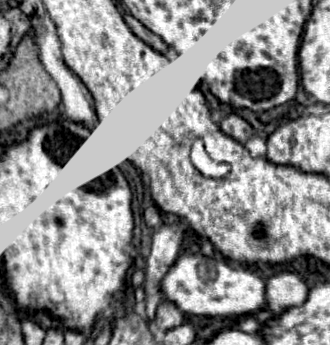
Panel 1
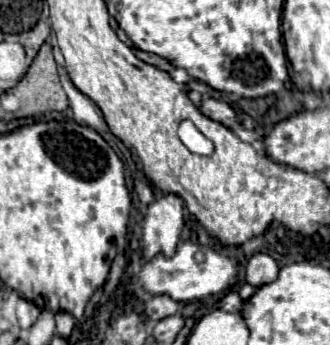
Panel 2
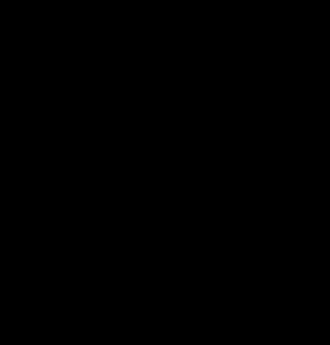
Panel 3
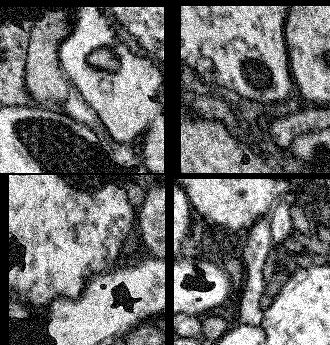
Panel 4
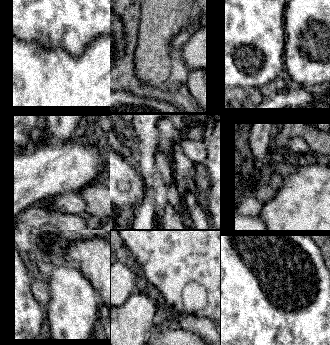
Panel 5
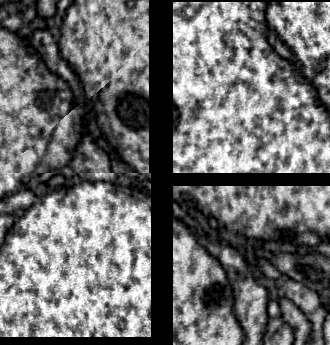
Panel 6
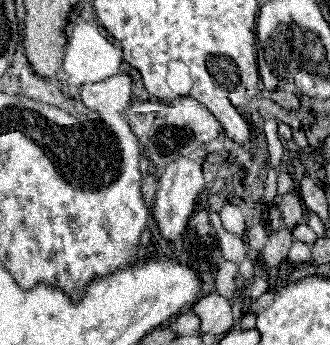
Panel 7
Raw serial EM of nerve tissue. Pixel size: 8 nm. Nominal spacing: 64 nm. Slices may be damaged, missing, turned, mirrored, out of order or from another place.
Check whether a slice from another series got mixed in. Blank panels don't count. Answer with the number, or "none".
6

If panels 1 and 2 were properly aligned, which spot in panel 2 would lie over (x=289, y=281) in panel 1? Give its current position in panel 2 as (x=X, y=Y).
(x=266, y=261)

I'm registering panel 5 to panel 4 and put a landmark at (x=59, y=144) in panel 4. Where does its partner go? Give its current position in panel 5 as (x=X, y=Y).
(x=280, y=261)

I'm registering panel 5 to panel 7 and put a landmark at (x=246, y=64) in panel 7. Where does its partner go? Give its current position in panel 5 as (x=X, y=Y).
(x=270, y=51)

